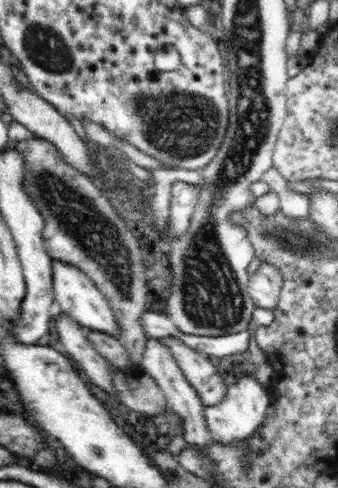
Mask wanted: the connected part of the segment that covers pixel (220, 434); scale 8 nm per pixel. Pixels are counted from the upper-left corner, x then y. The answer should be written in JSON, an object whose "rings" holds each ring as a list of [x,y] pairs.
{"rings":[[[253,373],[239,376],[236,382],[227,388],[225,399],[221,403],[217,403],[213,407],[206,406],[204,409],[206,426],[212,439],[221,444],[232,444],[233,442],[236,444],[248,440],[260,430],[265,417],[267,417],[270,394],[271,389],[257,382]]]}

